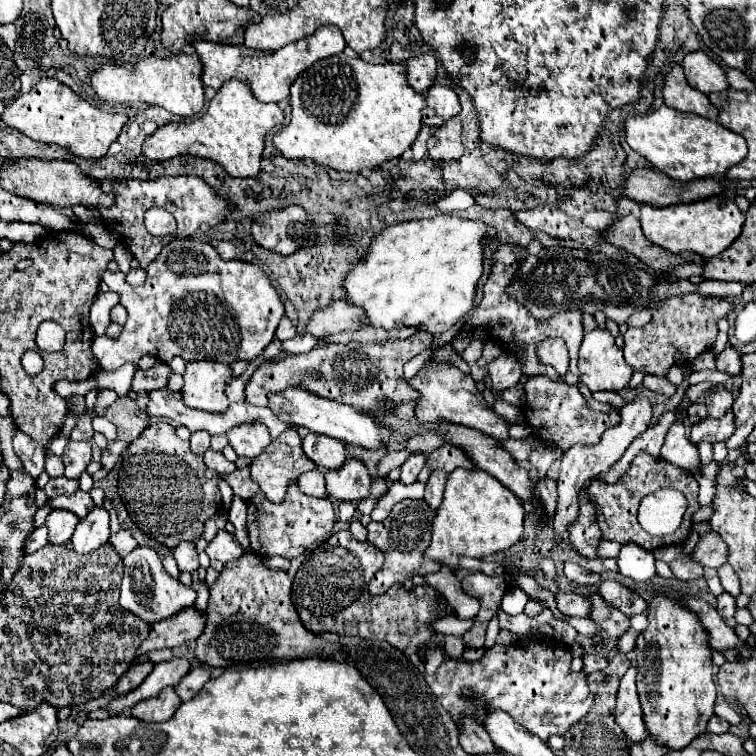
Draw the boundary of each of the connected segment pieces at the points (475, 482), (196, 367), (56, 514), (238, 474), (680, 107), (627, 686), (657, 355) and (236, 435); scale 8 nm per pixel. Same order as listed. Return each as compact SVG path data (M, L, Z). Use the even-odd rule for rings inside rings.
M457 467L447 475L443 503L433 519L431 545L425 555L455 571L459 555L483 559L515 545L523 533L523 517L525 509L521 501L493 475L487 475L483 469Z
M195 361L187 363L183 373L185 385L181 389L183 403L201 411L225 411L229 401L225 385L231 379L231 367L225 363Z
M53 509L45 521L45 527L49 529L49 537L47 537L49 543L61 545L61 543L69 541L77 523L79 523L79 517L73 515L71 511Z
M249 467L245 469L237 469L235 473L231 475L225 475L225 481L229 483L229 487L233 489L235 495L239 495L241 499L251 499L257 491L259 491L259 485L249 477Z
M675 65L671 73L667 75L663 97L665 97L665 105L677 111L691 111L691 113L697 113L713 121L719 119L719 111L715 111L715 105L707 99L707 95L703 95L701 91L693 89L687 83L681 65Z
M629 667L621 679L617 707L615 707L615 721L625 731L631 743L639 743L647 737L647 727L643 727L643 709L639 707L635 677L637 677L637 669Z
M683 295L659 301L653 307L653 319L645 327L629 327L625 333L625 361L633 369L645 369L663 377L673 363L687 363L699 353L709 351L717 337L717 319L727 317L731 305L721 299Z
M243 423L243 427L233 427L227 431L227 437L235 453L247 459L257 457L271 443L267 427L259 427L259 423Z

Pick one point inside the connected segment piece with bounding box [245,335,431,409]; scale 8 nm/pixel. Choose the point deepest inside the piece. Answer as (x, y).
(361, 374)

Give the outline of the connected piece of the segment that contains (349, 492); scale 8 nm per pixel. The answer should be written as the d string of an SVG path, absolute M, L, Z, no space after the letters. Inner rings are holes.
M349 457L339 471L325 471L327 497L341 501L361 501L369 495L369 469L357 457Z

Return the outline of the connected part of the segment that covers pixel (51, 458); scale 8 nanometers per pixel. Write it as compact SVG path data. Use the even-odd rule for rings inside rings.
M47 453L47 457L45 457L45 471L49 473L49 477L63 475L63 461L61 461L61 457L53 455L53 453Z

